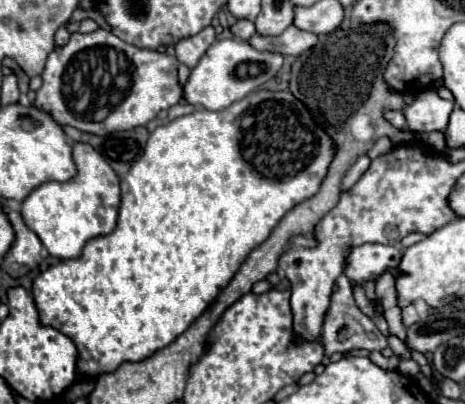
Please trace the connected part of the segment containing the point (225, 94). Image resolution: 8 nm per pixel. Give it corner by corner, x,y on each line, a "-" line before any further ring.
241,39
215,41
201,57
197,67
191,71
189,81
183,87
187,103
205,109
225,109
227,105
233,105
235,101
243,99
247,93
255,91
257,87
273,79
281,69
281,65
283,65
281,53
257,51
255,47
249,45
249,41
241,41

